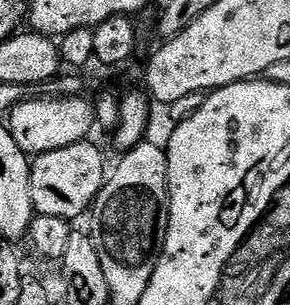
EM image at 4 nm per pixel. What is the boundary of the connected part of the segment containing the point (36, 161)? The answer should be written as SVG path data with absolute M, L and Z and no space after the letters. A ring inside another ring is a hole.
M91 142L73 144L64 146L60 150L51 152L39 152L33 157L30 165L30 193L32 194L32 206L35 213L40 216L51 216L61 220L77 221L78 215L85 213L93 205L95 198L98 197L98 191L105 184L108 175L108 164L102 157L102 152Z

